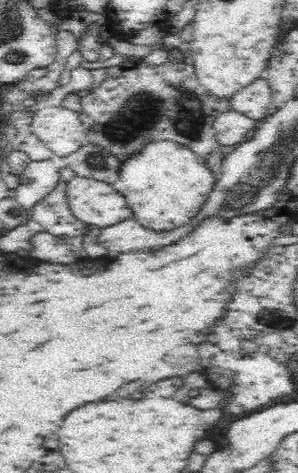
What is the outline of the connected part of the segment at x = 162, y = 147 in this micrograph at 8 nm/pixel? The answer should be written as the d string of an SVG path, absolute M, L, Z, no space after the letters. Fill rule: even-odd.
M161 139L144 142L140 152L136 152L132 156L129 154L126 159L121 160L119 170L116 172L116 180L112 186L125 199L127 206L133 212L132 217L140 224L152 230L168 230L172 226L178 226L189 221L198 212L198 206L202 206L204 198L209 196L217 183L213 162L209 162L204 157L196 156L189 147L176 144L172 140Z

